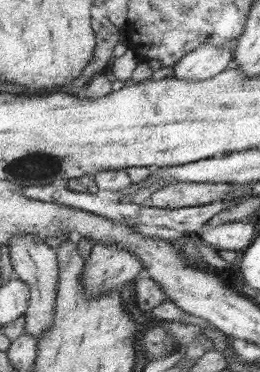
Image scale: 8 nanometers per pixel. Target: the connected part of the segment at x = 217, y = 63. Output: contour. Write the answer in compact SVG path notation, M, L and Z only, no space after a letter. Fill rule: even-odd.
M202 45L174 66L174 78L206 80L225 72L235 60L235 52L225 46Z

